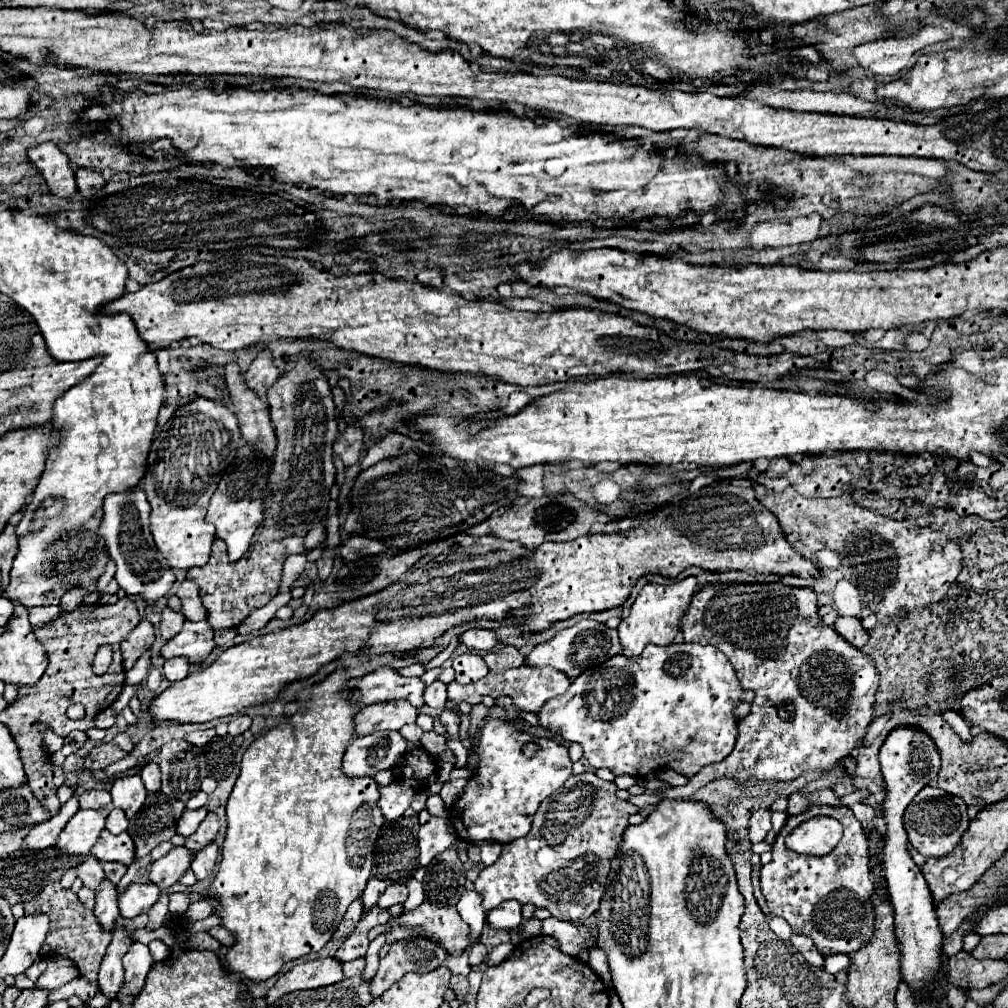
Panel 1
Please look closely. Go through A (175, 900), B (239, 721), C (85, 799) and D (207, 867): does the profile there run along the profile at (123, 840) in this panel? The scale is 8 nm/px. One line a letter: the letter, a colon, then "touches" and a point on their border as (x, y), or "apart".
A: apart
B: apart
C: apart
D: apart

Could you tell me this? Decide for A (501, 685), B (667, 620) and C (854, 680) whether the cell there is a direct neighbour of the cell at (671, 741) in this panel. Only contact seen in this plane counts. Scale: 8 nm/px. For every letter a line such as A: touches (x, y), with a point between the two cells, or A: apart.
A: touches (555, 697)
B: touches (644, 648)
C: touches (726, 659)

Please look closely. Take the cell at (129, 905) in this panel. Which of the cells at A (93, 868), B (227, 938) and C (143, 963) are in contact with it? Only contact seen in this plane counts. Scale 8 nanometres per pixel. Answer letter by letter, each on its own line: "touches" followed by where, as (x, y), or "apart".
A: apart
B: apart
C: apart

